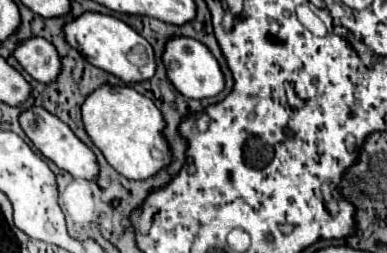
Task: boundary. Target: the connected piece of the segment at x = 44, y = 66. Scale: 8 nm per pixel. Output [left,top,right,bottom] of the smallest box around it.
[16,37,60,83]

